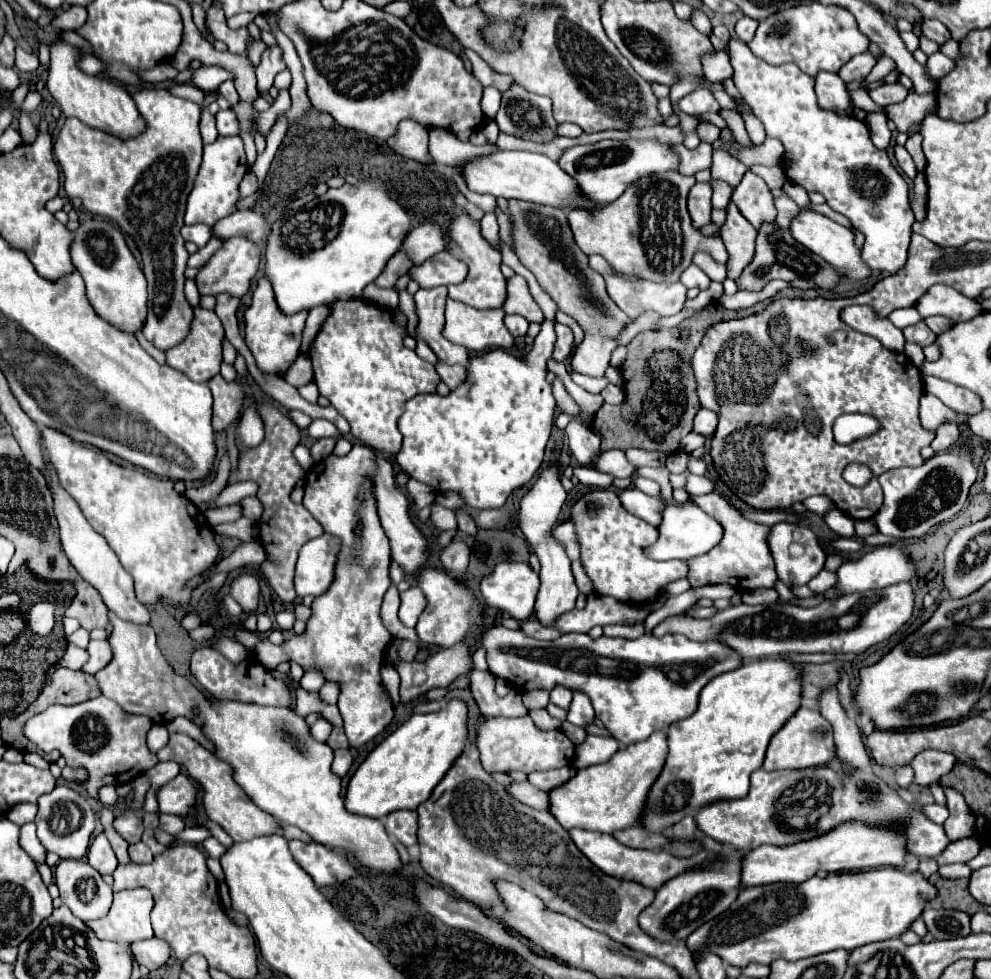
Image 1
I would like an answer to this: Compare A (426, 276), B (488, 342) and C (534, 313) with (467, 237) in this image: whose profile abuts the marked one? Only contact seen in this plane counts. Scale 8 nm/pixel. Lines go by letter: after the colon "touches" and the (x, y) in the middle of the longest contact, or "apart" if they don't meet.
A: touches (463, 261)
B: touches (473, 306)
C: touches (506, 293)

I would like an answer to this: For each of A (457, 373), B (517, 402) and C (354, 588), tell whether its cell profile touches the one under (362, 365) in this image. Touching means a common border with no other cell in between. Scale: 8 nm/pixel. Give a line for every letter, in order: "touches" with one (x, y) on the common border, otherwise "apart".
A: touches (437, 373)
B: touches (400, 417)
C: touches (363, 443)

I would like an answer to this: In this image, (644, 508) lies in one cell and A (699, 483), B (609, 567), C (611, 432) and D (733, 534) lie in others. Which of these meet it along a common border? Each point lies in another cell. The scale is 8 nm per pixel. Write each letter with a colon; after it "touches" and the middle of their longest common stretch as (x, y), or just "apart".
A: apart
B: touches (634, 514)
C: apart
D: apart

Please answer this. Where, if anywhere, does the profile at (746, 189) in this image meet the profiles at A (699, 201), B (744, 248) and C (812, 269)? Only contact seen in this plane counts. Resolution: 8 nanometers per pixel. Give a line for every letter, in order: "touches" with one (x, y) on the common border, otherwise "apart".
A: apart
B: touches (742, 214)
C: touches (765, 222)

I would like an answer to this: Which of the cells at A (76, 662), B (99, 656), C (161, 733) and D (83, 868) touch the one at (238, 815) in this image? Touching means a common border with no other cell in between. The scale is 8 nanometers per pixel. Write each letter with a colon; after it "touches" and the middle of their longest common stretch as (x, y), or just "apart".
A: apart
B: apart
C: touches (164, 745)
D: apart

